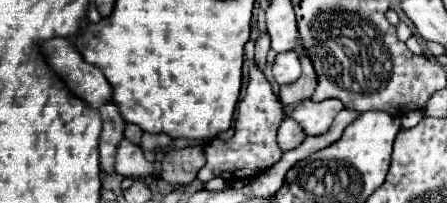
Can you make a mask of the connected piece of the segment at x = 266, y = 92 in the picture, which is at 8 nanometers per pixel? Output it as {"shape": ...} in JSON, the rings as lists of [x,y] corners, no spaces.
{"shape":[[[250,39],[244,47],[245,58],[250,62],[250,83],[247,85],[244,99],[238,103],[238,109],[236,109],[236,119],[234,119],[236,133],[228,141],[222,141],[216,137],[208,143],[208,147],[204,147],[206,165],[198,173],[198,179],[202,183],[214,177],[222,177],[226,181],[254,177],[266,171],[270,165],[274,165],[278,157],[282,157],[282,149],[276,143],[276,129],[284,119],[284,111],[282,111],[282,105],[278,103],[278,97],[272,93],[272,87],[266,81],[264,73],[254,65],[254,52],[255,41]]]}

